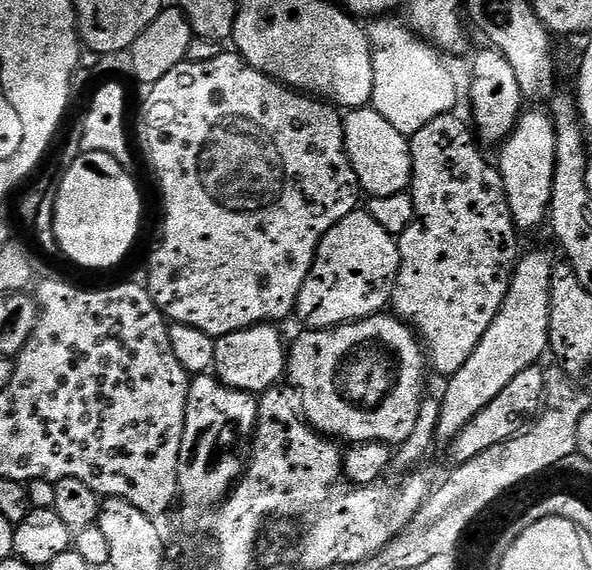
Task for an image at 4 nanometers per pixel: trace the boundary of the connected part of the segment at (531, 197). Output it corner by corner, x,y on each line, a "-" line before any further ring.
522,111
520,120
513,128
509,139
500,145
501,164
499,171
507,194
513,223
522,233
546,223
547,209
553,197
555,182
555,126
548,111

